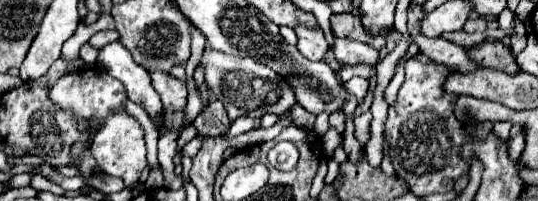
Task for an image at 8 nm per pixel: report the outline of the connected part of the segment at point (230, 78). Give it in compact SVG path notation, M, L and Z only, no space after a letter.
M204 49L204 55L200 63L206 69L206 81L210 89L216 93L218 101L224 103L228 117L262 117L264 113L274 113L274 115L286 115L292 105L296 105L296 97L292 95L292 87L284 77L276 75L276 71L268 69L266 65L260 65L260 61L252 61L252 57L236 57L236 55L226 55L220 51Z

